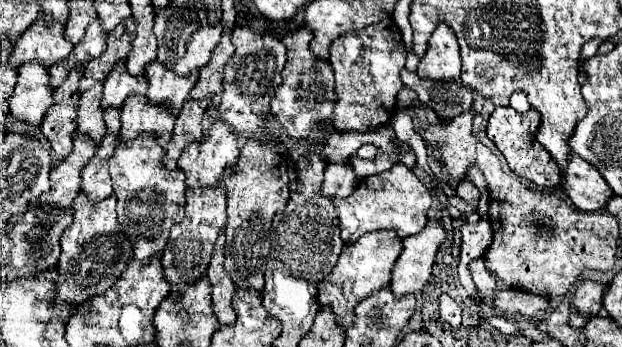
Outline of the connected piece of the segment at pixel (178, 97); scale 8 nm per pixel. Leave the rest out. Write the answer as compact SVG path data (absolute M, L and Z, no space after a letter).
M152 61L148 69L144 69L150 87L148 87L148 97L152 103L160 101L170 101L170 113L178 115L186 99L190 97L190 89L198 81L198 73L190 73L180 77L178 73L172 73L168 65L160 65L160 61Z

